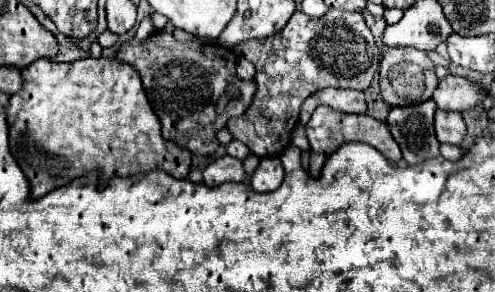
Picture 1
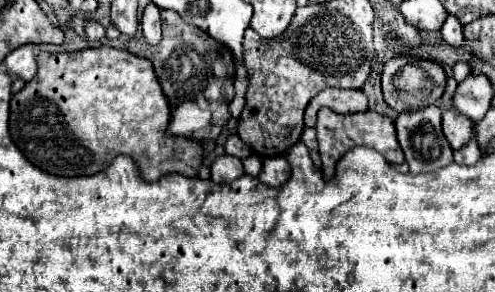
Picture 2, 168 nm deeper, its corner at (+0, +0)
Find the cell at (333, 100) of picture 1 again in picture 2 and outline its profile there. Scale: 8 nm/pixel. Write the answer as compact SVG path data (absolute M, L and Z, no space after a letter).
M324 89L320 91L306 107L304 113L304 123L306 127L314 127L316 123L316 113L322 107L330 107L336 113L360 113L368 111L368 99L364 91L348 91L348 89Z

